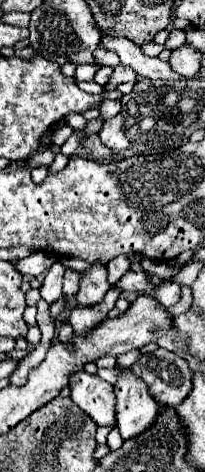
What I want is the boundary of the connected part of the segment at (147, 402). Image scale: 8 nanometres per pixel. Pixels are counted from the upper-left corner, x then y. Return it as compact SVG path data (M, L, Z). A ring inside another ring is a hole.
M123 367L117 369L121 371L121 375L113 385L113 393L117 399L115 417L121 437L129 439L155 423L155 417L159 415L159 407L155 399L151 399L145 381L139 381L139 377L131 373L131 369L123 369Z

